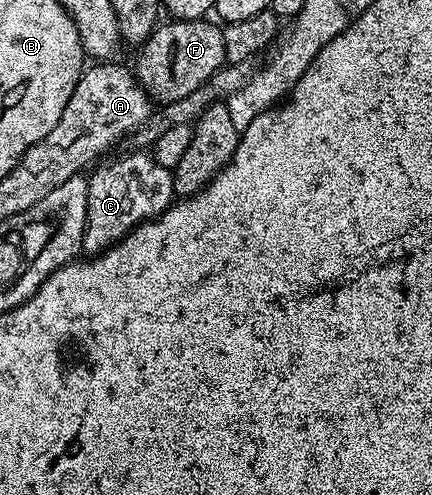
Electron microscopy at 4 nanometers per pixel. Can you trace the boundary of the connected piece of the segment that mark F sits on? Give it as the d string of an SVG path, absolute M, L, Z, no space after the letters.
M213 19L175 20L159 23L141 45L138 65L132 71L142 83L151 101L159 105L179 102L212 78L227 63L224 54L224 34Z

